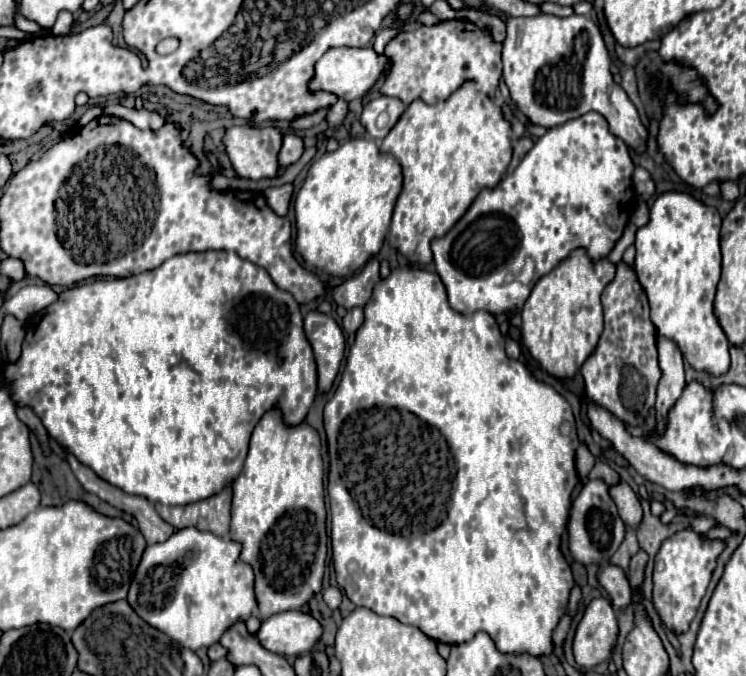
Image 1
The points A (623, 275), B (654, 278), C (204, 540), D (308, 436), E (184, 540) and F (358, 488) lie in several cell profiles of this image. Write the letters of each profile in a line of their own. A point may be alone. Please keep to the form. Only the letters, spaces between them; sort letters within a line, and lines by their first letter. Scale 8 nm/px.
A
B
C E
D
F

